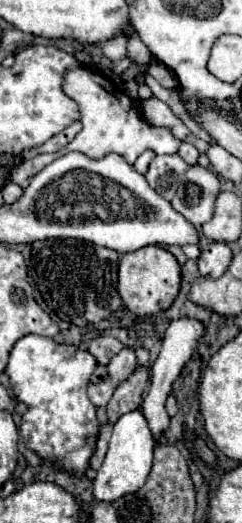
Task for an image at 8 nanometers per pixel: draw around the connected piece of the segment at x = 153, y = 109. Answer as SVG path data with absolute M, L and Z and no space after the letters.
M151 97L151 99L147 99L147 101L141 101L141 107L143 107L143 115L145 115L145 119L147 119L149 123L153 123L153 125L157 125L157 127L169 127L169 129L175 133L177 139L193 143L201 153L205 153L205 151L209 149L209 143L203 141L203 139L197 139L197 137L181 123L181 119L177 119L177 117L173 115L173 111L171 111L163 101Z

